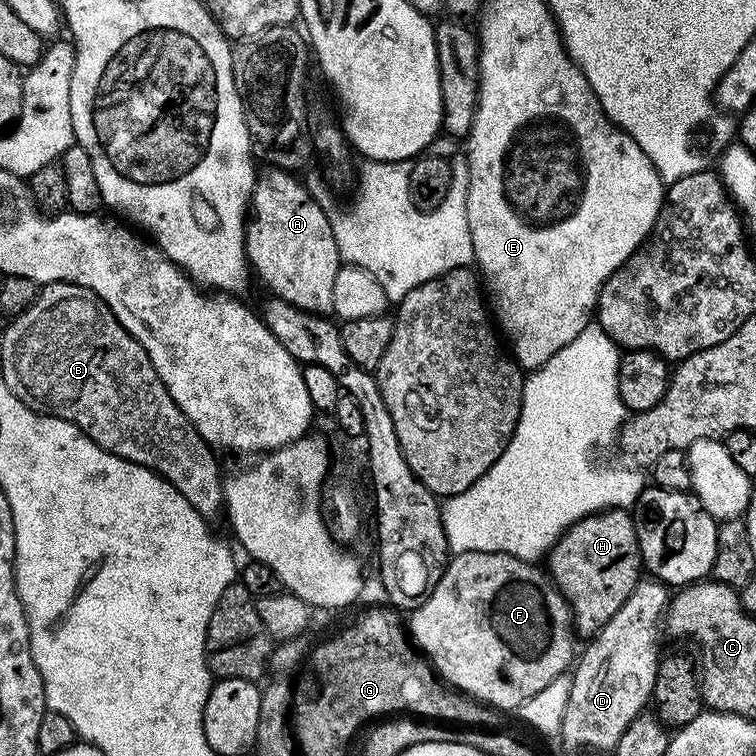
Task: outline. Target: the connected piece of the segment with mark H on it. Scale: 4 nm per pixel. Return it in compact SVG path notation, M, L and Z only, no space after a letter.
M609 508L595 512L593 516L583 516L560 535L552 551L547 553L547 560L546 571L568 600L575 631L581 637L595 637L602 626L622 610L622 602L630 598L642 579L633 513L622 508Z

